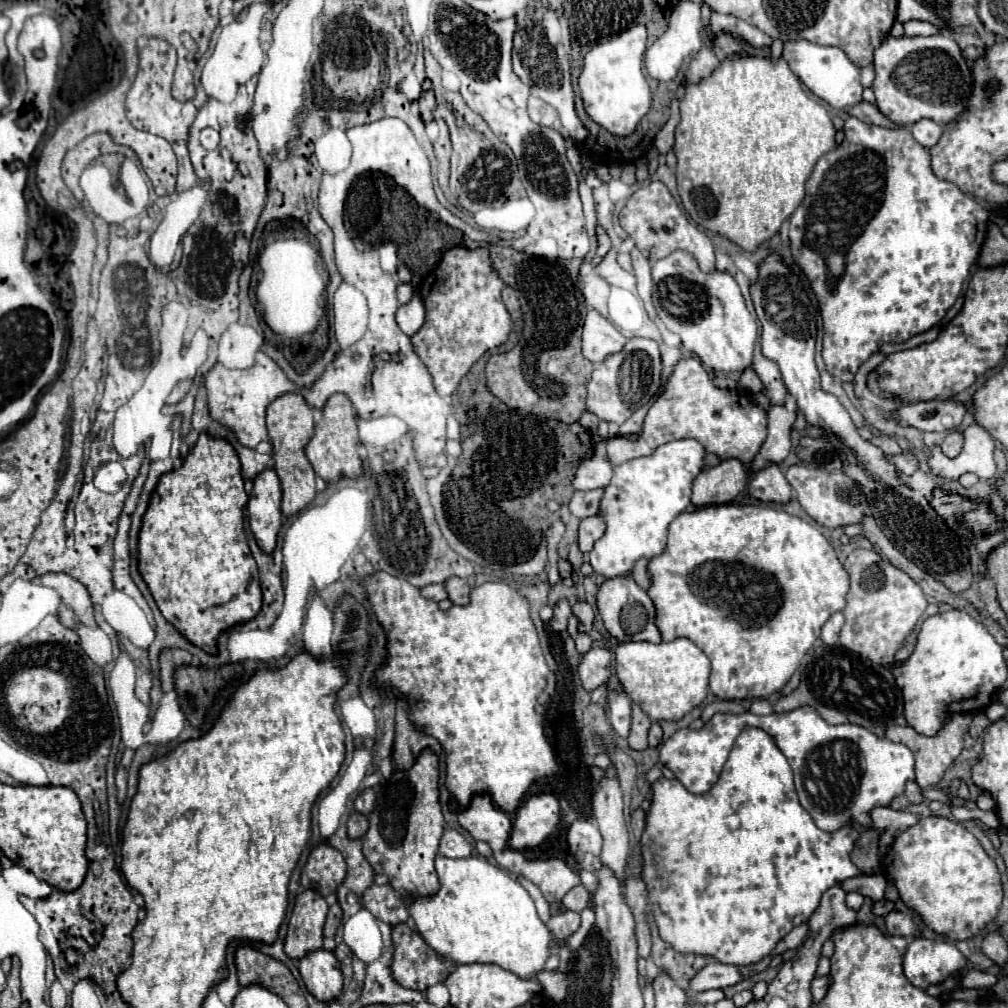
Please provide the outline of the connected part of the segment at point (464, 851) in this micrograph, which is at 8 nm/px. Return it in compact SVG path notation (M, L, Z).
M445 829L443 837L441 837L441 845L439 845L439 855L459 859L459 857L469 857L471 851L473 851L473 847L465 841L465 837L459 831Z

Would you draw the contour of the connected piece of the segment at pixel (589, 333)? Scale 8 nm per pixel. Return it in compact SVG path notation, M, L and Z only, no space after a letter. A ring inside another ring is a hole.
M595 309L587 313L583 325L583 355L591 363L601 363L607 355L621 351L625 341L627 339L619 333L619 329L611 325L601 313Z

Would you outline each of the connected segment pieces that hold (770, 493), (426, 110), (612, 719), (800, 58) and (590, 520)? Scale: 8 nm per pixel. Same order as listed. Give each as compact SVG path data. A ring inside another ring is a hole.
M769 465L759 473L751 473L749 493L765 503L789 503L791 501L791 485L777 465Z
M425 91L419 99L419 109L421 109L421 117L425 123L429 123L433 119L433 109L435 109L435 95L433 91Z
M609 691L607 695L607 721L619 737L627 737L631 729L631 699L625 691Z
M807 39L799 41L787 41L783 49L783 59L789 63L791 71L807 85L807 89L827 101L835 109L845 109L845 107L855 107L857 103L863 101L863 85L861 85L861 67L855 65L839 47L823 47L815 45Z
M587 517L579 525L579 549L583 553L589 553L593 549L593 543L605 533L605 523L599 517Z

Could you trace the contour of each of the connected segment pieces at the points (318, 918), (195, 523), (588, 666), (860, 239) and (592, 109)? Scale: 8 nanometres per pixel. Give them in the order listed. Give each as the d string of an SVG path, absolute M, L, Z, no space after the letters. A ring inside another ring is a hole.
M307 889L297 897L285 939L285 953L289 959L297 961L311 951L323 949L323 925L327 911L327 901L313 889Z
M203 433L181 467L159 479L139 533L139 571L163 617L189 643L211 655L217 655L217 639L225 629L251 621L263 605L259 571L243 533L243 507L247 499L235 449L225 439L211 439Z
M593 647L583 655L579 663L579 677L587 691L597 689L611 677L611 651L605 647Z
M849 117L845 121L843 131L845 131L845 141L837 149L825 153L817 161L817 165L811 173L811 177L807 181L807 195L789 219L789 223L791 223L789 225L789 239L791 239L793 259L801 267L805 277L809 279L811 289L813 289L817 301L819 301L823 331L825 331L823 333L823 361L827 365L827 371L841 381L853 381L861 363L865 363L873 353L877 353L883 343L903 343L909 337L917 335L917 333L925 333L925 331L929 331L931 327L935 327L943 321L947 311L953 307L953 303L961 295L963 285L969 281L971 267L975 265L975 261L979 257L979 249L981 249L983 239L985 239L989 215L987 215L987 209L983 205L979 205L973 197L965 195L957 185L947 183L943 179L937 179L933 175L931 155L927 153L927 149L923 145L919 145L913 139L913 135L905 127L893 131L893 129L883 129L883 127L877 127L877 125L863 123L857 117Z
M643 25L597 43L583 61L579 77L587 115L613 135L629 135L651 109L651 89L643 75Z

